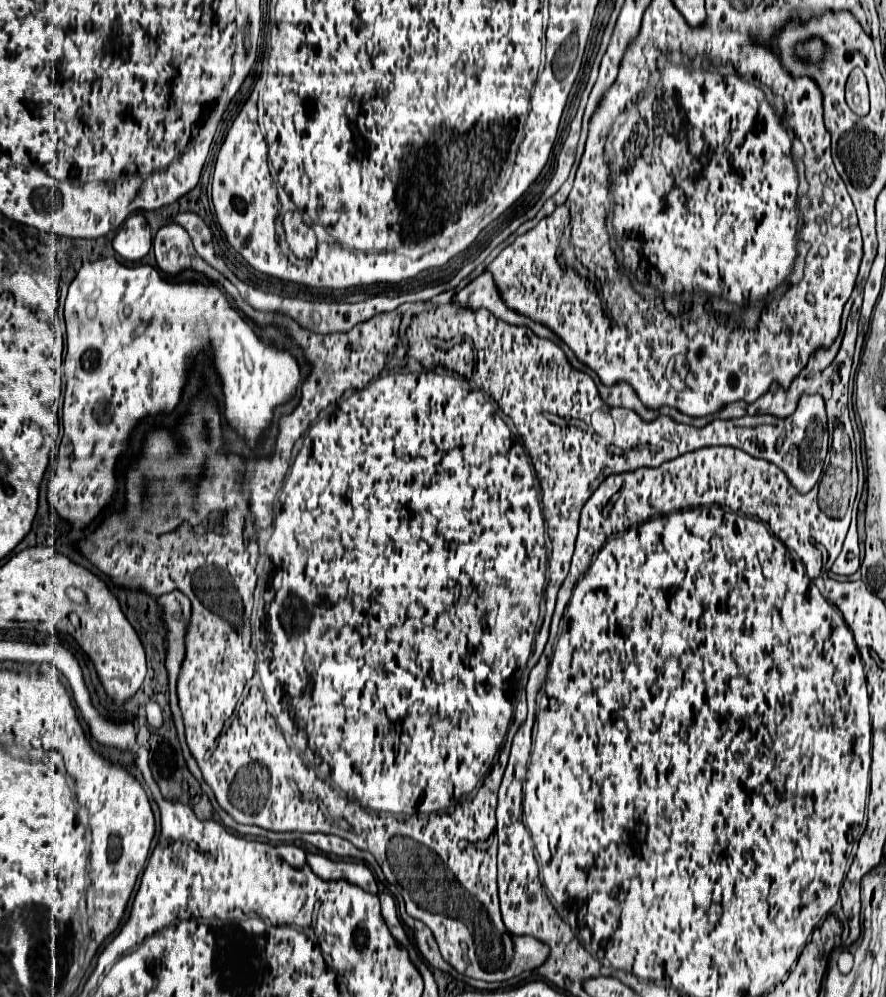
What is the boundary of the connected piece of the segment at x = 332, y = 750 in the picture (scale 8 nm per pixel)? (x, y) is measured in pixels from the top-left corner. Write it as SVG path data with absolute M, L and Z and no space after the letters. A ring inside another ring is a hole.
M169 223L169 225L165 225L165 227L161 227L161 229L159 229L159 231L157 231L157 235L155 235L155 239L153 239L153 251L155 251L155 259L157 259L157 267L159 267L159 269L161 269L161 273L163 273L163 275L165 275L165 277L169 277L169 279L171 279L171 277L177 277L177 275L179 275L179 273L183 273L183 271L195 271L195 273L199 273L199 275L205 275L205 279L207 279L207 281L211 281L211 283L215 283L215 281L217 281L217 285L221 285L221 287L223 287L223 289L227 289L227 293L229 293L229 295L231 295L231 297L233 297L233 299L235 299L235 301L237 301L237 307L239 307L239 309L241 309L241 311L243 311L243 313L245 313L245 315L247 315L247 317L249 317L249 319L251 319L251 321L253 321L253 323L257 323L257 325L259 325L259 327L267 327L267 325L275 325L275 327L277 327L277 329L283 329L283 331L285 331L285 333L287 333L287 335L289 335L289 337L291 337L291 339L293 339L293 341L297 341L297 345L299 345L299 347L301 347L301 349L303 349L303 355L305 355L305 359L307 359L307 363L309 363L309 365L311 365L311 373L309 373L309 375L307 375L307 377L305 377L305 381L303 381L303 383L301 383L301 401L299 401L299 405L297 405L297 407L295 407L295 409L293 409L293 411L291 411L291 413L289 413L289 415L281 415L281 417L279 417L279 433L277 433L277 441L275 441L275 451L273 451L273 455L269 455L269 457L245 457L245 455L239 455L239 453L235 453L235 451L231 451L231 449L227 449L227 445L225 445L225 435L223 435L223 415L221 415L221 407L219 407L219 403L217 403L217 399L215 399L215 397L213 397L213 395L211 395L211 393L209 393L209 399L207 399L207 405L197 405L197 407L195 407L195 409L193 409L193 411L205 411L205 415L201 415L201 417L199 417L199 419L197 419L197 425L195 425L195 433L197 433L197 437L199 437L199 431L201 431L201 425L203 425L203 421L205 421L205 419L207 419L207 421L209 421L209 427L215 427L215 433L221 433L221 441L217 441L217 447L219 447L219 451L217 451L217 455L215 455L215 475L209 475L209 485L207 485L207 495L203 495L203 493L201 493L201 497L199 497L199 503L197 503L197 505L199 505L199 507L197 507L197 509L199 509L199 511L197 511L197 513L193 513L193 511L187 511L187 505L179 505L179 503L177 503L177 501L171 501L171 503L169 503L169 505L165 505L165 507L161 507L161 505L151 505L151 507L147 507L147 505L149 505L149 503L147 503L147 499L145 499L145 509L143 509L143 495L141 495L141 493L125 493L125 505L123 505L123 507L121 507L121 509L117 509L117 511L113 511L113 513L109 513L109 515L105 515L105 517L103 517L103 521L101 521L101 523L99 523L99 525L97 525L97 529L95 529L95 531L93 531L93 533L89 533L89 535L87 535L87 537L83 537L83 539L77 539L77 541L75 541L75 549L77 549L77 553L79 553L79 555L81 555L81 557L85 557L85 559L87 559L87 561L89 561L89 563L91 563L91 565L93 565L93 567L95 567L95 569L97 569L97 571L99 571L99 573L101 573L101 575L109 575L109 579L111 579L111 581L113 581L113 585L117 585L117 587L123 587L123 589L135 589L135 591L145 591L145 593L147 593L147 595L157 595L157 597L159 597L159 595L163 595L163 593L167 593L167 591L173 591L173 589L179 589L179 591L183 591L183 593L185 593L185 595L187 595L187 597L189 597L189 599L191 599L191 619L189 619L189 623L187 623L187 633L185 633L185 659L183 659L183 663L181 663L181 671L179 671L179 677L177 677L177 697L179 697L179 709L181 709L181 715L183 715L183 725L185 725L185 741L187 741L187 747L189 747L189 751L191 751L191 755L193 755L193 757L195 757L195 761L197 761L197 765L199 765L199 769L201 769L201 773L203 773L203 779L205 779L205 783L207 783L207 785L209 785L209 787L211 787L211 789L213 789L213 793L215 793L215 799L217 799L217 803L219 803L219 805L221 805L221 809L223 809L223 811L225 811L225 813L229 813L229 815L231 815L231 817L233 817L233 819L235 819L235 821L237 821L237 823L241 823L241 825L257 825L257 827L261 827L261 829L267 829L267 831L283 831L283 833L285 833L285 831L301 831L301 833L317 833L317 831L321 831L321 833L335 833L335 835L339 835L339 837L343 837L343 839L347 839L347 841L351 841L351 843L353 843L353 845L355 845L355 847L357 847L357 849L363 849L363 851L369 851L369 853L371 853L371 855L373 855L373 857L375 857L375 861L377 861L377 863L379 863L379 867L381 867L381 869L383 869L383 873L385 873L385 877L387 877L387 881L389 881L389 883L391 883L391 885L395 885L395 887L397 887L397 889L399 889L399 893L401 893L401 897L403 897L403 899L405 899L405 905L407 905L407 913L409 913L409 915L411 915L411 917L413 917L413 919L417 919L417 921L421 921L421 923L425 923L425 925L427 925L427 927L429 927L429 929L431 929L431 931L433 931L433 937L435 937L435 941L437 941L437 945L439 945L439 951L441 951L441 955L443 955L443 959L445 959L445 961L447 961L447 963L451 963L451 965L453 965L453 967L455 967L455 969L457 969L457 971L459 971L459 973L461 973L461 975L467 975L467 977L473 977L473 979L483 979L483 981L507 981L507 979L511 979L511 977L515 977L515 975L519 975L519 973L523 973L523 971L531 971L531 969L535 969L535 967L539 967L539 965L541 965L541 963L543 963L543 959L545 959L545 957L547 957L547 951L549 951L549 949L547 949L547 947L545 947L545 945L543 945L543 943L541 943L541 941L537 941L537 939L535 939L535 937L519 937L519 935L511 935L511 933L509 933L509 931L507 931L507 929L505 929L505 925L503 925L503 921L502 921L502 916L501 916L501 911L500 911L500 904L499 904L499 897L498 897L498 886L497 886L497 849L498 849L498 845L497 845L497 839L491 839L491 835L493 835L493 833L495 833L495 827L496 827L496 817L495 817L495 812L496 812L496 807L497 807L497 795L498 795L498 790L499 790L499 787L500 787L500 784L501 784L501 781L502 781L502 777L503 777L503 774L504 774L504 772L505 772L505 769L506 769L506 766L507 766L507 763L508 763L508 759L509 759L509 755L510 755L510 750L511 750L511 745L512 745L512 741L513 741L513 738L514 738L514 736L515 736L515 734L516 734L516 733L517 733L517 731L518 731L518 729L519 729L519 727L520 727L520 726L521 726L521 724L522 724L522 723L523 723L523 722L524 722L524 721L525 721L525 719L526 719L526 716L527 716L527 703L526 703L526 697L525 697L525 688L524 688L524 687L526 687L526 684L527 684L527 681L528 681L528 677L529 677L529 674L530 674L530 671L531 671L531 670L532 670L532 668L533 668L533 667L534 667L534 666L535 666L535 665L536 665L536 664L537 664L537 662L538 662L538 660L539 660L539 658L540 658L540 657L541 657L541 655L542 655L542 653L543 653L543 651L544 651L544 648L545 648L545 645L546 645L546 643L547 643L547 641L548 641L548 638L549 638L549 631L550 631L550 624L551 624L551 620L552 620L552 616L553 616L553 613L554 613L554 610L555 610L555 605L556 605L556 600L557 600L557 593L558 593L558 591L559 591L559 587L561 587L561 583L563 583L563 579L565 579L565 577L567 577L567 571L569 571L569 563L571 563L571 555L573 555L573 547L575 547L575 537L577 537L577 523L579 523L579 511L581 511L581 507L583 507L583 505L585 505L585 501L587 501L587 499L589 499L589 497L591 497L591 493L593 493L593 491L595 491L595 489L597 489L597 487L599 487L599 483L601 483L601 481L603 481L603 479L605 479L605 477L607 477L607 475L611 475L611 473L617 473L617 471L631 471L631 469L637 469L637 467L657 467L657 465L661 465L661 463L665 463L665 461L671 461L671 459L675 459L675 457L679 457L679 455L683 455L683 453L687 453L687 451L695 451L695 449L701 449L701 447L711 447L711 445L729 445L729 447L737 447L737 449L743 449L743 451L745 451L745 453L749 453L749 455L753 455L753 457L759 457L759 459L767 459L767 461L769 461L769 463L773 463L773 465L777 465L777 467L779 467L779 469L781 469L781 471L783 471L783 473L785 473L785 475L787 475L787 479L789 479L789 483L791 483L791 485L793 485L793 487L795 487L795 489L797 489L797 491L799 491L799 493L809 493L809 491L811 491L811 489L813 489L813 487L815 487L815 483L817 483L817 481L819 481L819 477L821 477L821 473L823 473L823 471L824 471L824 458L825 458L825 457L826 457L826 455L827 455L827 453L828 453L828 450L829 450L829 446L830 446L830 442L829 442L829 439L830 439L830 436L829 436L829 432L828 432L828 429L827 429L827 426L828 426L828 417L827 417L827 415L825 415L825 403L823 403L823 397L821 397L821 395L819 395L819 393L817 393L817 395L803 395L803 397L801 397L801 399L799 399L799 407L797 407L797 411L795 411L795 413L793 413L793 415L791 415L791 417L787 417L787 419L783 419L783 421L779 421L779 427L773 427L773 425L761 425L761 427L745 427L745 425L741 425L741 421L737 421L737 419L731 419L731 421L721 421L721 419L715 419L715 421L711 421L711 423L709 423L709 425L707 425L707 427L703 427L703 429L695 429L695 427L689 427L689 425L679 425L679 423L675 423L675 421L673 421L673 419L669 419L669 417L665 417L665 415L661 415L661 417L657 417L657 419L655 419L655 421L651 421L651 423L645 423L645 421L641 421L641 419L639 419L639 415L635 415L635 413L633 413L633 410L630 410L630 409L625 409L625 408L621 408L621 407L612 407L612 408L611 408L611 407L608 407L608 406L607 406L607 405L606 405L606 404L605 404L605 403L603 403L603 401L601 401L601 397L599 397L599 393L597 393L597 387L595 387L595 383L593 383L593 379L591 379L591 377L589 377L589 375L585 375L585 373L579 373L579 371L575 371L575 369L573 369L573 367L571 367L571 365L569 365L569 363L567 363L567 357L565 357L565 353L563 353L563 351L561 351L561 349L559 349L559 345L555 345L555 343L553 343L553 341L549 341L549 339L537 339L537 337L535 337L535 335L533 335L533 331L529 331L529 329L527 329L527 327L513 327L513 329L515 329L515 331L513 331L513 333L515 333L515 335L511 335L511 337L509 337L509 333L507 333L507 329L511 329L511 325L509 325L509 323L505 323L505 321L501 321L501 319L497 319L497 317L495 317L495 315L491 315L491 313L489 313L489 311L485 311L485 309L483 309L483 311L471 311L471 309L451 309L451 307L449 307L449 305L447 305L447 301L449 301L449 297L451 297L451 295L453 295L453 293L443 293L443 295L439 295L439 297L437 297L437 299L433 299L433 301L427 301L427 303L417 303L417 307L413 307L413 305L405 305L405 307L399 307L399 309L397 309L397 313L399 313L399 319L403 319L403 315L407 315L407 317L411 317L411 325L413 325L413 329L401 329L401 321L399 321L399 333L401 333L401 337L403 337L403 335L411 335L411 339L413 339L413 337L415 337L415 335L417 335L417 339L425 339L425 341L427 341L427 347L433 347L433 351L429 351L429 353L433 353L433 361L437 361L437 359L441 359L441 363L443 363L443 367L445 367L445 369L447 369L447 371L443 371L443 373L435 373L435 371L421 371L421 373L417 373L417 371L413 371L413 373L411 373L411 371L409 371L409 373L403 373L403 371L391 371L391 373L387 373L387 375L381 375L381 371L387 371L387 367L389 367L389 359L391 359L391 353L393 353L393 351L395 351L395 347L393 347L393 345L389 345L389 343L391 343L391 341L393 341L393 333L395 333L395 323L391 323L391 331L389 331L389 333L383 333L383 325L387 325L387 315L377 315L377 317L375 317L375 319L371 319L371 321L365 321L365 323L361 323L361 325L357 325L357 327L355 327L355 329L351 329L351 331L347 331L347 333L329 333L329 335L319 335L319 333L311 333L311 331L305 331L305 329L301 329L301 327L299 327L299 325L297 325L297 323L293 323L293 319L289 319L289 317L283 317L283 315L261 315L261 313L259 313L259 311L253 311L253 309L251 309L251 307L249 307L249 305L247 305L247 303L245 303L245 301L243 301L243 299L241 299L241 295L239 295L239 293L237 293L237 289L235 289L235 287L233 287L233 285L231 285L231 283L229 283L229 281L227 281L227 279L225 279L225 277L223 277L223 275L219 275L219 273L217 273L217 271L215 271L215 269L213 269L213 267L209 267L209 265L207 265L207 263L205 263L205 261L203 261L203 259L199 259L199 257L197 257L197 253L195 253L195 249L193 249L193 243L191 243L191 239L189 239L189 235L187 235L187 231L185 231L185 229L183 229L183 227L181 227L181 225L177 225L177 223ZM453 327L457 327L457 331L465 331L465 341L461 341L461 335L457 335L457 339L445 339L445 335L441 335L441 331L453 331ZM493 329L495 329L495 331L497 331L497 333L499 333L499 335L497 335L497 337L499 337L499 339L501 339L501 331L505 331L505 335L507 335L507 345L509 345L509 347L507 347L507 345L505 345L505 347L503 347L503 345L501 345L501 343L497 343L497 345L487 345L487 347L489 347L489 349L487 349L487 351L483 351L483 353L477 353L477 351L475 351L475 349L473 349L473 345L471 345L471 341L481 341L481 343L483 343L483 341L485 341L485 337L487 337L487 335L489 335L489 339L491 339L491 335L493 335L493 333L491 333L491 331L493 331ZM345 389L351 389L351 391L353 391L353 393L351 393L351 395L349 395L349 397L343 397L343 394L344 394L344 392L345 392ZM497 407L501 407L501 411L503 411L503 415L505 415L505 416L508 416L508 417L511 417L511 418L512 418L512 420L513 420L513 423L514 423L514 424L515 424L515 427L517 427L517 431L519 431L519 435L521 435L521 437L519 437L519 435L517 435L517 443L515 443L515 435L513 435L513 431L511 431L511 429L509 429L509 425L507 425L507 423L505 423L505 421L503 421L503 417L501 417L501 415L499 415L499 413L497 413ZM597 409L605 409L605 410L606 410L606 411L608 411L608 412L609 412L609 413L610 413L610 414L611 414L611 415L614 415L614 416L616 416L616 431L615 431L615 437L613 437L613 445L605 445L605 447L603 447L603 445L597 445L597 435L595 435L595 433L593 433L593 429L587 429L587 431L583 431L583 429L579 429L579 427L575 427L575 425L567 425L567 423L565 423L565 425L557 425L557 423L553 423L553 421L549 421L549 419L547 419L547 415L553 415L553 413L555 413L555 415L559 415L559 417L565 417L565 420L570 420L570 419L572 419L572 418L577 418L577 419L583 419L583 421L585 421L585 423L586 423L586 424L587 424L587 425L589 425L589 424L590 424L590 419L591 419L591 415L592 415L592 413L593 413L593 412L594 412L594 411L595 411L595 410L597 410ZM299 437L303 437L303 439L301 439L301 447L299 447L299 451L297 451L297 453L295 453L295 457L293 457L293 459L291 459L291 447L293 447L293 443L295 443L295 441L297 441L297 439L299 439ZM271 523L273 523L273 533L271 533L271 537L269 537L269 541L267 541L267 555L269 555L269 563L271 563L271 567L269 567L269 569L267 569L267 571L265 571L265 573L267 573L267 575L265 575L265 593L263 593L263 615L261 615L261 629L263 629L263 631L265 631L265 633L267 633L267 635L265 635L265 637L267 637L267 639L265 639L265 641L263 641L263 645L261 645L261 651L255 651L255 655L257 655L257 657L255 657L255 655L253 655L253 651L251 651L251 647L249 647L249 639L251 639L251 621L249 621L249 617L251 617L251 609L253 609L253 589L255 589L255 583L257 583L257 575L256 575L256 567L257 567L257 553L259 553L259 543L257 543L257 533L259 533L259 531L261 531L261 529L265 529L265 527L269 527L269 525L271 525ZM545 533L549 533L549 537L551 537L551 555L549 555L549 579L547 579L547 549L545 549ZM543 595L545 595L545 601L546 601L546 614L545 614L545 616L544 616L544 619L543 619L543 622L542 622L542 625L541 625L541 627L540 627L540 629L539 629L539 631L538 631L538 633L537 633L537 635L536 635L536 638L535 638L535 629L537 629L537 621L539 621L539 609L541 609L541 601L543 601ZM333 787L335 787L335 789L337 789L337 791L339 791L339 793L345 793L345 795L347 795L347 797L349 797L349 799L351 799L351 803L349 803L349 801L345 801L345 797L343 797L343 795L337 795L337 791L333 791ZM477 787L479 787L479 789L478 789L478 791L477 791L477 794L476 794L476 795L475 795L475 797L473 797L473 798L471 798L471 801L465 801L465 799L469 799L469 795L471 795L471 791L473 791L473 789L477 789Z

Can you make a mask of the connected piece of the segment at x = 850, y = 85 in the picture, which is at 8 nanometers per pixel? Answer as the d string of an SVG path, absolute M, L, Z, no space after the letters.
M860 68L858 74L861 74L859 81L850 82L850 75L846 82L845 99L847 105L857 113L857 115L867 115L869 113L869 90L866 77Z

